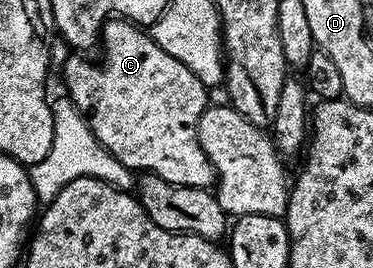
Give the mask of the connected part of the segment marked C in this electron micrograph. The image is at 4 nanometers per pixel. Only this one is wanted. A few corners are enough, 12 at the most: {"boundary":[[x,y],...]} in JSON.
{"boundary":[[129,20],[65,95],[124,167],[209,189],[208,90]]}

